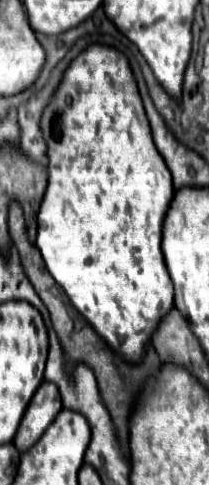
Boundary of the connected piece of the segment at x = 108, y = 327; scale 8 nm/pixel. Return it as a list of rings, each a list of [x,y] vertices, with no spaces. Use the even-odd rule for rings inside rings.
[[[89,45],[85,51],[81,51],[65,69],[63,79],[59,83],[59,87],[55,89],[53,97],[49,99],[49,103],[45,105],[43,113],[41,113],[41,137],[47,143],[47,171],[49,171],[49,183],[47,183],[47,191],[39,209],[39,231],[37,231],[37,247],[43,255],[43,261],[49,269],[49,273],[53,275],[53,279],[65,289],[65,293],[69,295],[71,303],[75,305],[75,309],[93,325],[93,329],[119,353],[123,355],[127,361],[139,361],[139,357],[145,351],[145,345],[149,341],[149,337],[153,335],[157,323],[163,319],[163,315],[173,307],[173,283],[171,277],[167,273],[165,261],[163,261],[163,253],[161,253],[161,227],[163,227],[163,217],[167,213],[167,207],[171,203],[173,197],[173,183],[171,183],[171,173],[163,161],[163,157],[159,155],[159,151],[155,149],[153,137],[151,137],[151,127],[143,109],[143,101],[137,89],[137,81],[133,77],[133,71],[129,67],[127,57],[107,45]]]

